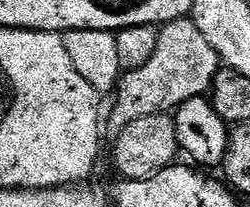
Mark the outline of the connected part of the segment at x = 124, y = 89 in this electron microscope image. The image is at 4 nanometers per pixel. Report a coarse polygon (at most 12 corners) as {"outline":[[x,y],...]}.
{"outline":[[190,17],[166,23],[126,71],[106,129],[171,114],[210,91],[221,63]]}

